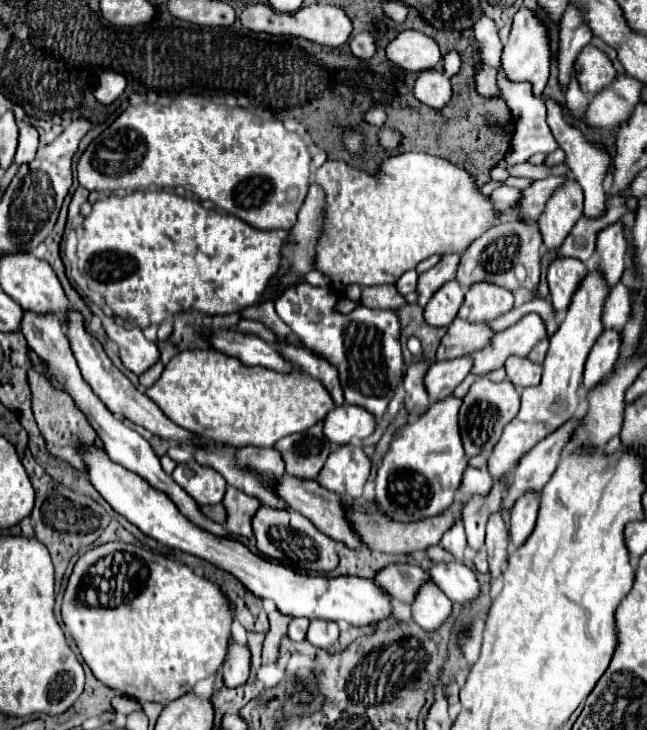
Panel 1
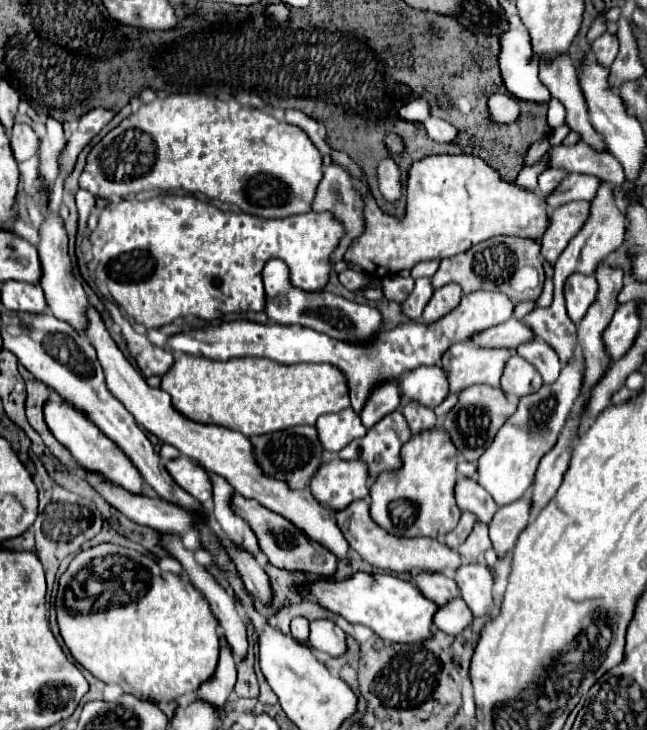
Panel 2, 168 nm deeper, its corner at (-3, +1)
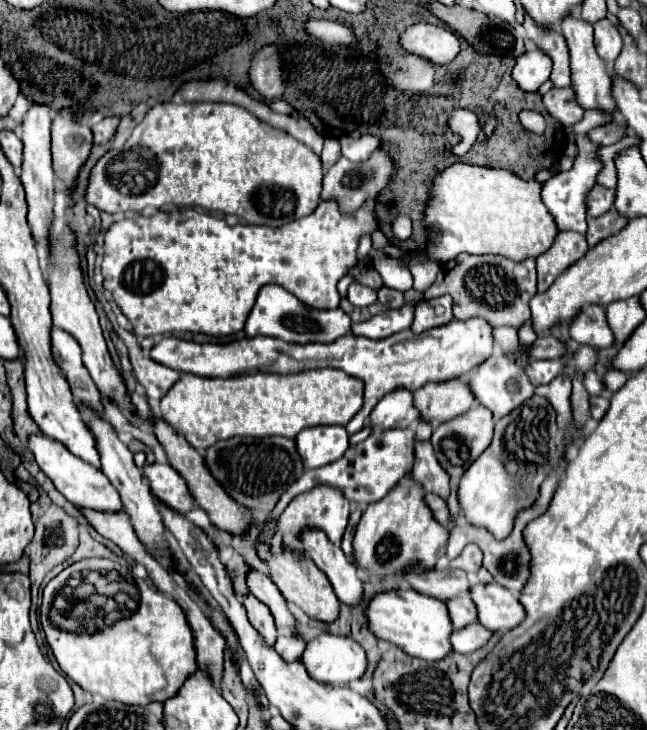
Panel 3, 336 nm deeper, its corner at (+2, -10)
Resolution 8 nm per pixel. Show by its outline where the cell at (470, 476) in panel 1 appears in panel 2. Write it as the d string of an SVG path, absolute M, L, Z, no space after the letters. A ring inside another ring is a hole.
M458 477L456 503L462 511L474 513L484 523L490 523L490 517L494 517L494 513L498 511L498 505L490 497L490 493L486 493L486 489L478 485L478 481L468 477Z

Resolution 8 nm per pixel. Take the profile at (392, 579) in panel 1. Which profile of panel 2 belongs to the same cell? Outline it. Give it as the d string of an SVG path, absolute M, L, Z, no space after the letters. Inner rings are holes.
M418 573L414 577L414 585L424 597L430 597L430 601L434 601L436 605L444 605L450 599L458 597L456 581L444 573Z

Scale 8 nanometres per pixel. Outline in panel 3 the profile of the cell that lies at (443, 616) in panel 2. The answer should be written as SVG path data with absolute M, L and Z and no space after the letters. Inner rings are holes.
M475 622L475 624L469 624L467 628L461 628L461 630L453 632L451 634L451 644L453 644L455 652L471 654L471 652L483 648L489 642L491 636L493 636L491 630L487 630L479 622Z

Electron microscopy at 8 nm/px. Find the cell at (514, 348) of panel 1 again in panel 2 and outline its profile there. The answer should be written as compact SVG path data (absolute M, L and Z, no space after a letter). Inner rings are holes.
M472 343L452 345L442 355L442 367L448 371L450 393L462 391L476 383L488 383L498 387L502 369L510 359L508 349L484 349Z

